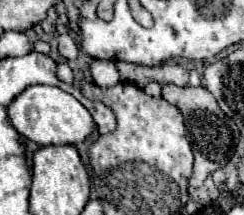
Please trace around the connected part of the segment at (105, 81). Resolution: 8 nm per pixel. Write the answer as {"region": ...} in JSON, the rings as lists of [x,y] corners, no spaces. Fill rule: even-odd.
{"region":[[[91,60],[91,74],[93,74],[93,82],[101,88],[115,86],[121,80],[115,62],[111,60]]]}

